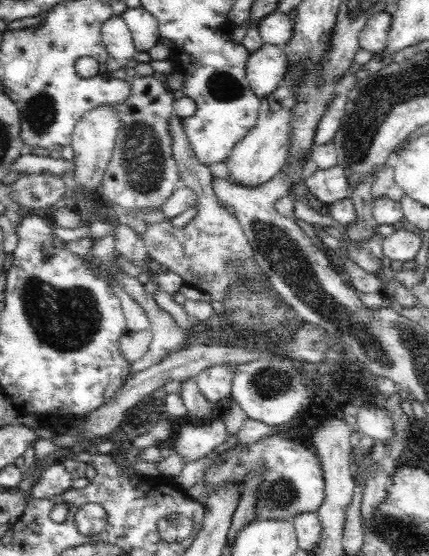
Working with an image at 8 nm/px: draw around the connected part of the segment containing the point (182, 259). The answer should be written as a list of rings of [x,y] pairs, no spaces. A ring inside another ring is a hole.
[[[177,114],[171,118],[171,137],[173,137],[173,157],[177,161],[180,178],[186,186],[196,192],[198,204],[197,215],[183,228],[175,228],[171,221],[160,217],[153,225],[149,225],[143,234],[144,245],[149,256],[179,274],[182,282],[194,286],[199,291],[209,294],[213,300],[223,300],[225,290],[231,280],[237,276],[235,269],[227,267],[229,260],[238,260],[240,272],[257,274],[260,268],[255,264],[255,253],[245,238],[245,233],[238,224],[238,220],[221,208],[218,196],[212,187],[212,174],[209,167],[193,160],[194,153],[187,141],[185,130],[181,127],[180,117]]]

